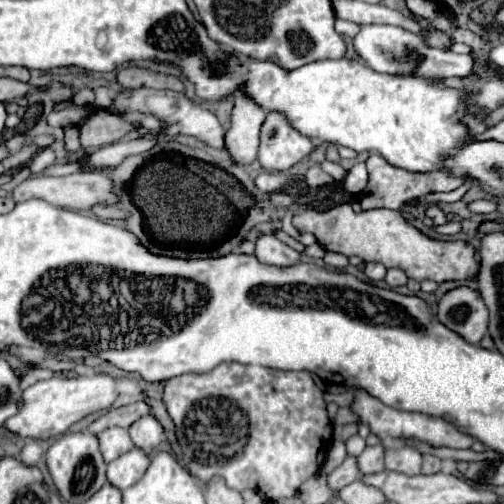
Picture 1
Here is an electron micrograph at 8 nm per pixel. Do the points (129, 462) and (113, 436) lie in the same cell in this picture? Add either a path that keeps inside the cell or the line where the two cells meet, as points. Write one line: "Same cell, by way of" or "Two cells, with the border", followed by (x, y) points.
Two cells, with the border (107, 464), (110, 464), (112, 461), (114, 461), (114, 459), (117, 459), (120, 455), (123, 455), (124, 453), (131, 451), (135, 446)

